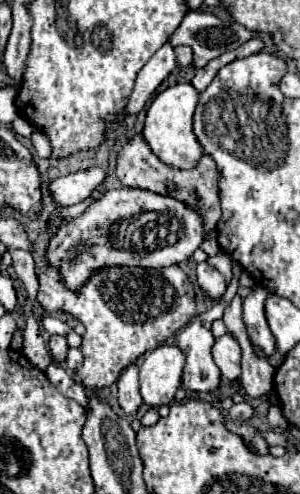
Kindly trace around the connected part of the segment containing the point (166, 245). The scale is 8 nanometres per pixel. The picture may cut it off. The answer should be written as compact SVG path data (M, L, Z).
M122 188L104 192L104 196L82 216L62 226L48 242L44 260L62 272L62 280L70 290L78 290L90 278L94 268L102 268L106 264L144 268L180 264L192 256L206 236L216 240L218 234L216 230L206 234L202 216L184 202L150 190Z

